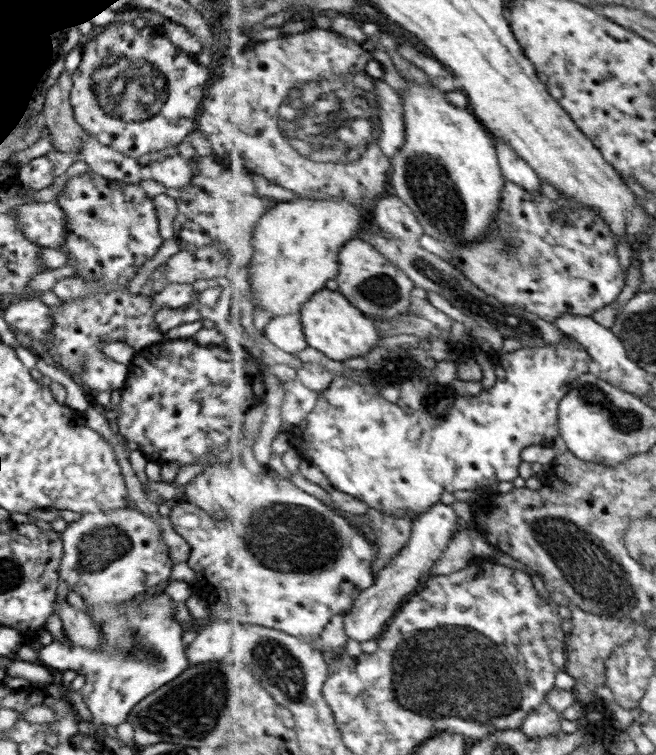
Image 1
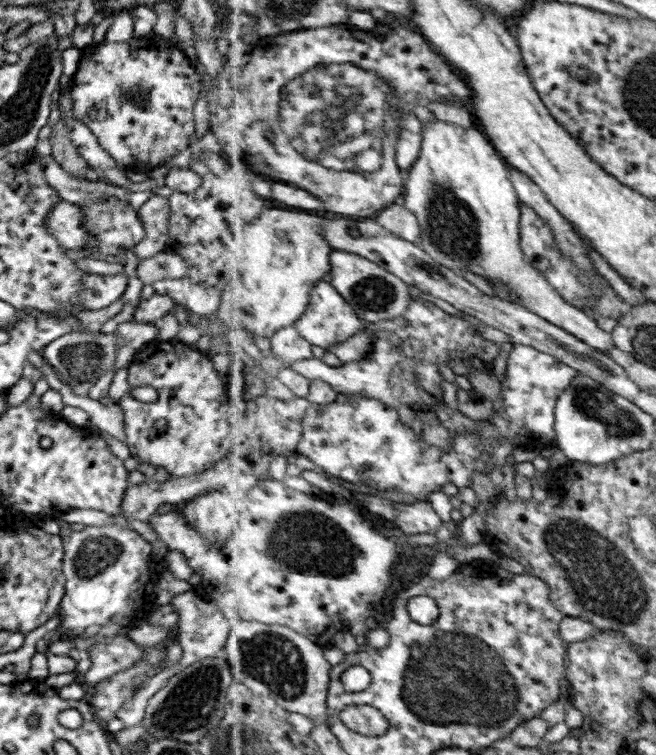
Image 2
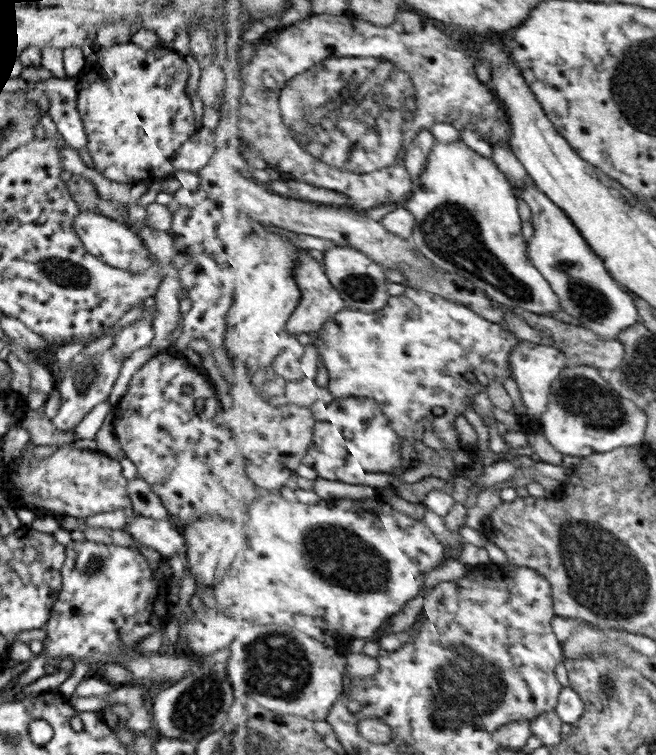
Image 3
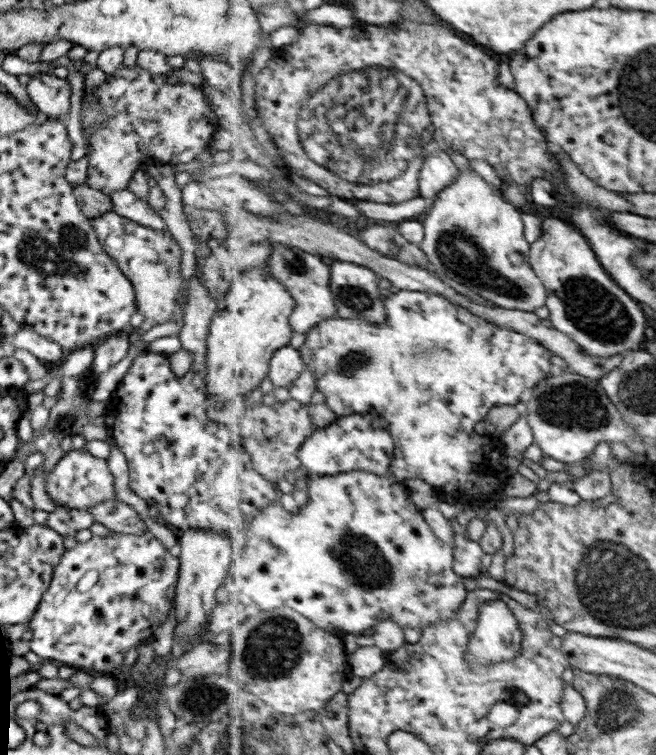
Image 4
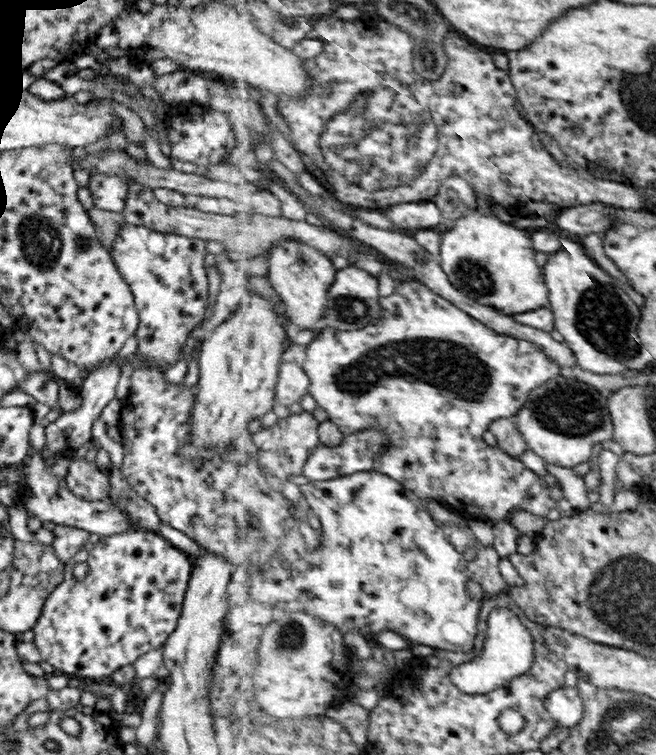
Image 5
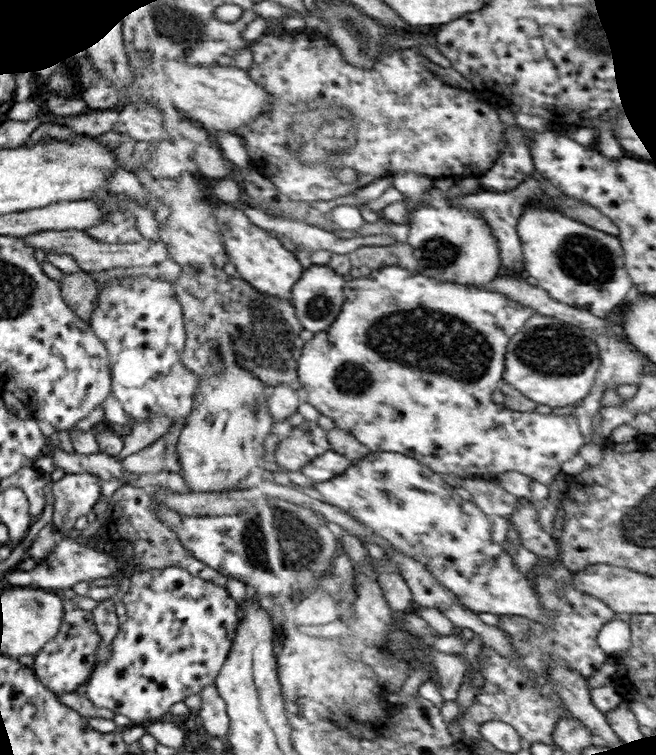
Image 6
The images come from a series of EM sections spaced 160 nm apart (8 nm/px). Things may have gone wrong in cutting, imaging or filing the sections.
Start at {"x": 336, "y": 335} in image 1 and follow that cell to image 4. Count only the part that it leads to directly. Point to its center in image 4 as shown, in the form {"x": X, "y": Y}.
{"x": 306, "y": 275}

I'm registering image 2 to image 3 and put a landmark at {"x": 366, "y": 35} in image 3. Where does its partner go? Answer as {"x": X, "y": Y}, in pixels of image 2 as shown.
{"x": 370, "y": 42}

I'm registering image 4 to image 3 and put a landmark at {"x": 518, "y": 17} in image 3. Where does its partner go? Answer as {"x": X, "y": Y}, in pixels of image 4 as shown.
{"x": 522, "y": 24}

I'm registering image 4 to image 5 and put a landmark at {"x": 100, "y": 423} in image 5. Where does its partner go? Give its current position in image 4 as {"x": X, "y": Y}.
{"x": 93, "y": 416}

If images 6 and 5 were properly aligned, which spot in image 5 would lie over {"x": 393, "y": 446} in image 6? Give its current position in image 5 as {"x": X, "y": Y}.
{"x": 383, "y": 466}

